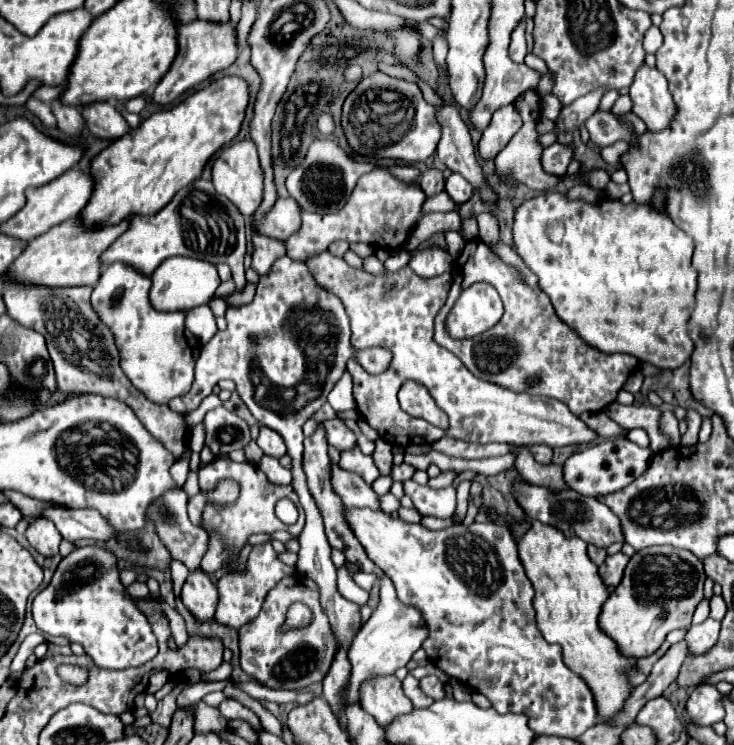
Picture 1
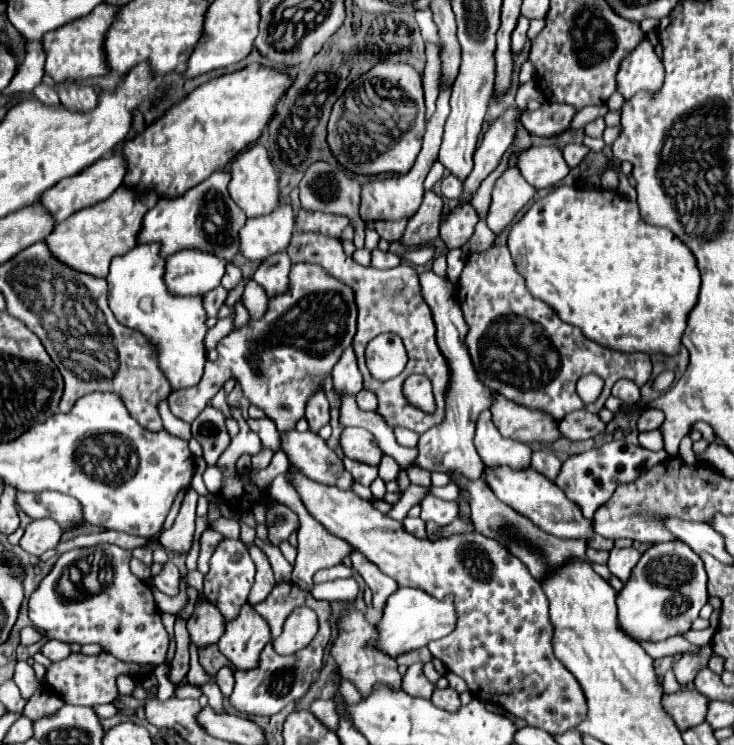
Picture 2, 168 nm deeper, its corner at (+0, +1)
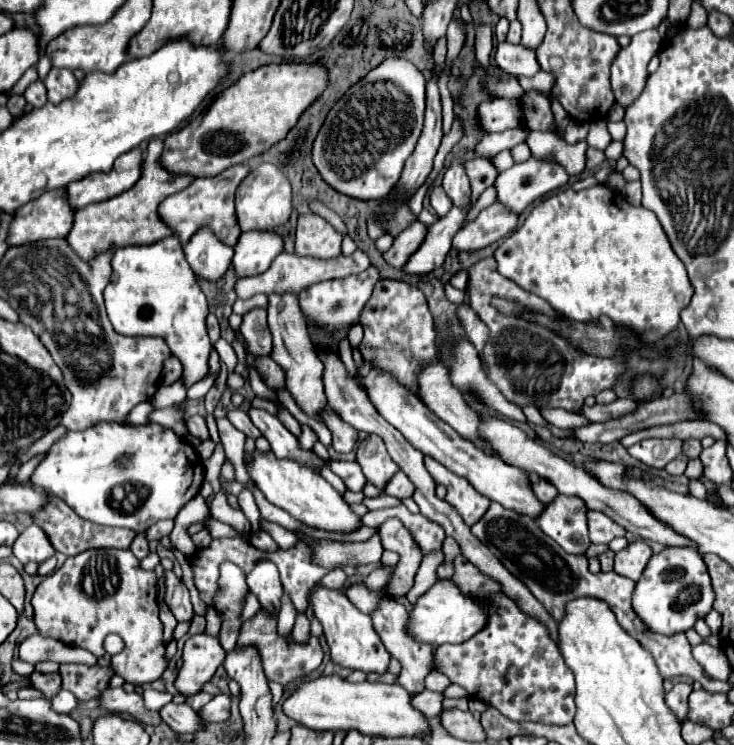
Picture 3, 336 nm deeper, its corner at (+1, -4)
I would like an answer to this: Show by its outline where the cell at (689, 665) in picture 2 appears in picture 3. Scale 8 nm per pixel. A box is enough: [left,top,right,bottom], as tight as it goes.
[665,682,693,722]

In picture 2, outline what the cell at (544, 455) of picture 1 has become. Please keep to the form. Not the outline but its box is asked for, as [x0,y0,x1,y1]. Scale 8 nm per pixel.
[532,449,562,481]

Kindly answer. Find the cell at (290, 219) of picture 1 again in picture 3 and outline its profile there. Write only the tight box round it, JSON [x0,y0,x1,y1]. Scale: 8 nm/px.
[233,232,281,278]

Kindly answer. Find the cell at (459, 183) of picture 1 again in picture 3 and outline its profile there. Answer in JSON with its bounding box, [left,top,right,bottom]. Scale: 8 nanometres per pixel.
[429,186,451,218]

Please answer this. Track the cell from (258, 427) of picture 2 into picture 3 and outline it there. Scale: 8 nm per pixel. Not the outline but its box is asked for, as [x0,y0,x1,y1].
[227,408,261,438]

